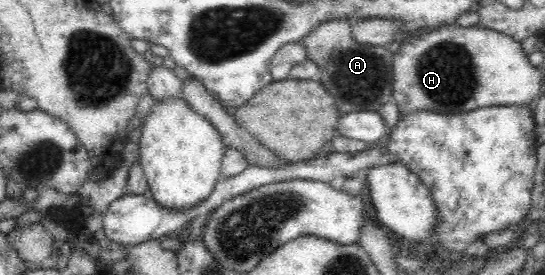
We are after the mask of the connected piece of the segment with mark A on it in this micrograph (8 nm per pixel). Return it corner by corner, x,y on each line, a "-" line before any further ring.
330,17
298,40
307,50
307,60
317,64
320,73
318,81
333,98
339,113
378,111
383,104
393,102
394,53
384,46
371,46
355,41
352,36
354,22
355,20
349,20
349,17

